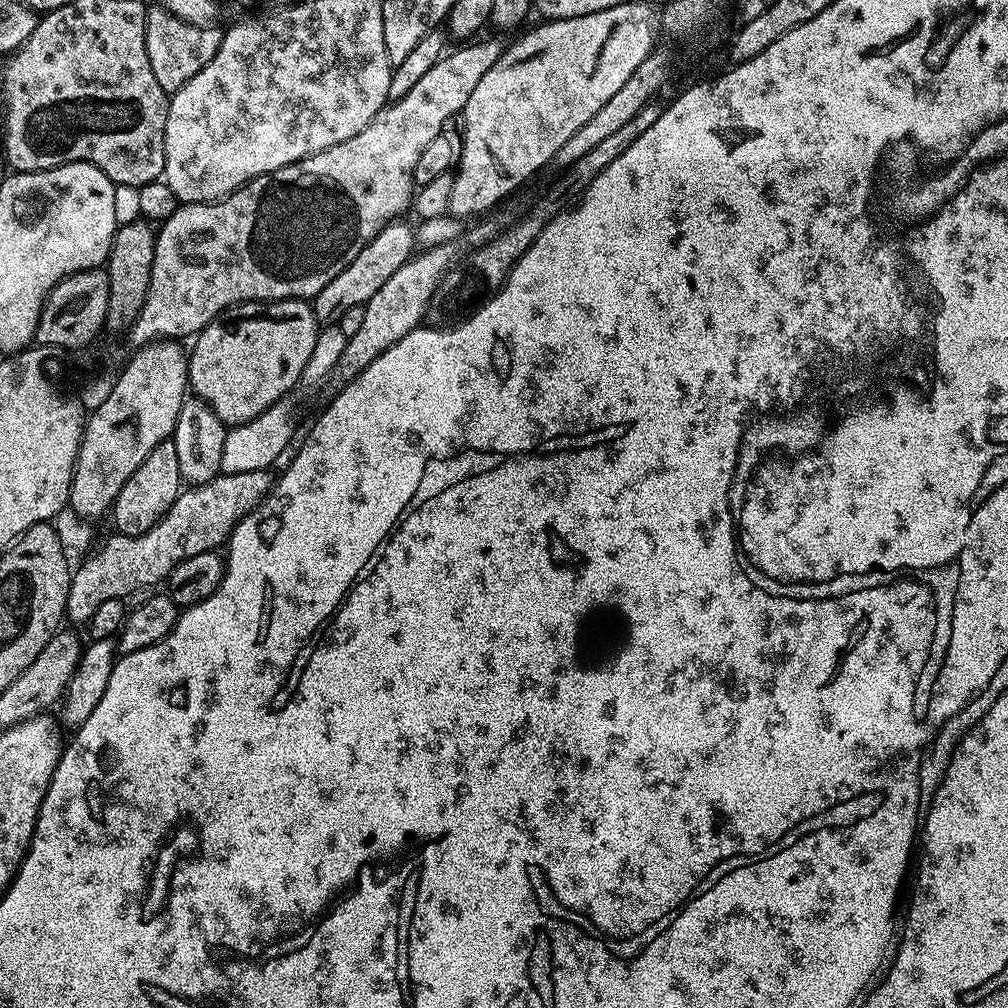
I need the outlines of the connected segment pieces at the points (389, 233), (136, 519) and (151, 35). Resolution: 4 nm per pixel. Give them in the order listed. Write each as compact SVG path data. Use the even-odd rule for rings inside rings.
M404 222L388 224L364 247L362 254L358 254L358 258L354 258L354 262L350 262L350 266L346 266L346 270L342 270L338 278L334 278L334 282L326 282L324 289L311 301L312 313L316 315L317 325L339 325L342 314L346 314L346 310L352 309L353 306L364 306L365 302L374 298L374 293L393 276L394 270L398 270L413 257L413 225L400 223Z
M169 438L162 441L150 454L146 454L146 462L130 474L130 478L116 495L116 500L111 503L110 515L116 523L115 531L122 536L137 536L146 534L170 510L176 497L182 491L182 481L178 470L178 450Z
M159 6L148 8L148 21L146 22L146 55L150 58L150 70L154 70L154 79L158 86L169 94L182 90L198 70L205 68L218 54L221 29L216 26L200 28L196 24L187 24L184 20L165 11Z

